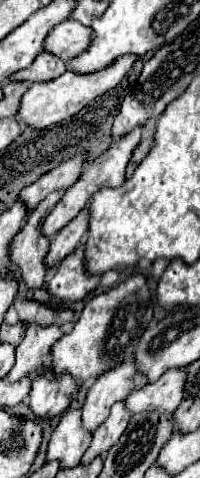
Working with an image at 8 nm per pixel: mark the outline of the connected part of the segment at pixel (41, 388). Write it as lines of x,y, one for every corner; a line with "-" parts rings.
62,374
60,378
40,376
32,382
28,406
38,420
50,420
66,412
74,390
76,390
76,382
68,374

